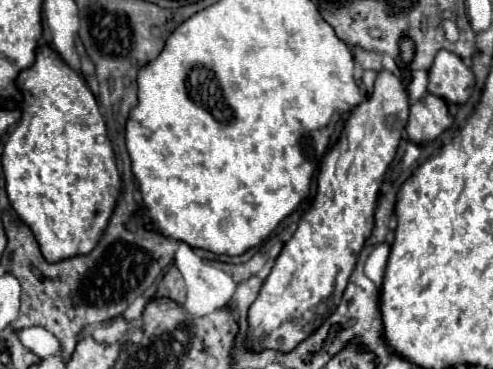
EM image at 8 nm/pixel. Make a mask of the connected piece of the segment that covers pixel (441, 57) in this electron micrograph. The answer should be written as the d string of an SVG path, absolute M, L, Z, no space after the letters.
M442 49L438 51L430 71L428 71L428 91L450 103L468 101L474 87L474 75L464 61Z

